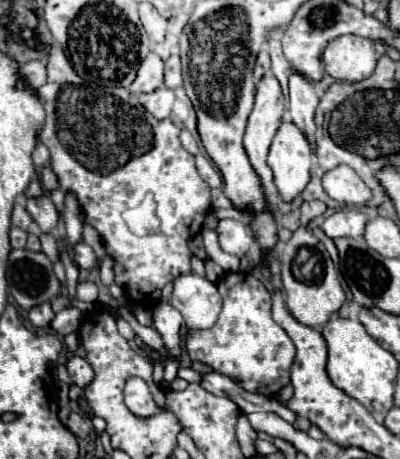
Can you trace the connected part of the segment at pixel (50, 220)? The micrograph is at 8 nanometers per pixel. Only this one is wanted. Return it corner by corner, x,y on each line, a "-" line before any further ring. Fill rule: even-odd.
41,196
41,198
29,198
27,200
27,212
31,214
31,218
35,220
35,224
41,228
43,234
53,232
57,228
59,222
59,212
55,210
53,202
49,196

